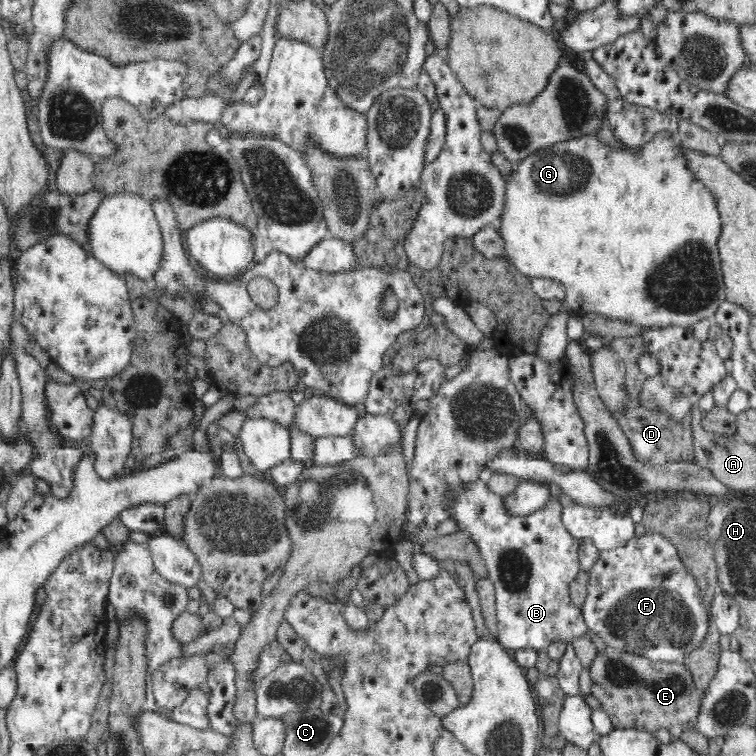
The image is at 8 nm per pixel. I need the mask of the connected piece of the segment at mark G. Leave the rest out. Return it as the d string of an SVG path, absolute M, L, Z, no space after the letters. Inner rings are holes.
M668 131L656 132L650 140L643 145L631 147L626 143L604 144L594 133L575 136L553 144L550 148L542 149L532 156L525 158L521 163L514 164L512 174L506 175L508 187L507 208L505 216L498 229L504 235L506 251L516 270L529 277L551 278L565 286L565 297L561 300L561 307L551 315L542 330L538 352L548 361L557 361L565 358L565 348L568 344L567 320L570 312L598 313L609 317L615 323L632 322L647 326L662 326L667 324L686 325L693 327L696 322L703 319L712 319L713 314L722 302L725 301L725 282L722 272L722 259L718 250L718 240L722 236L722 219L718 211L719 202L715 194L706 187L704 181L698 179L696 173L688 166L686 153L677 141L677 135Z

